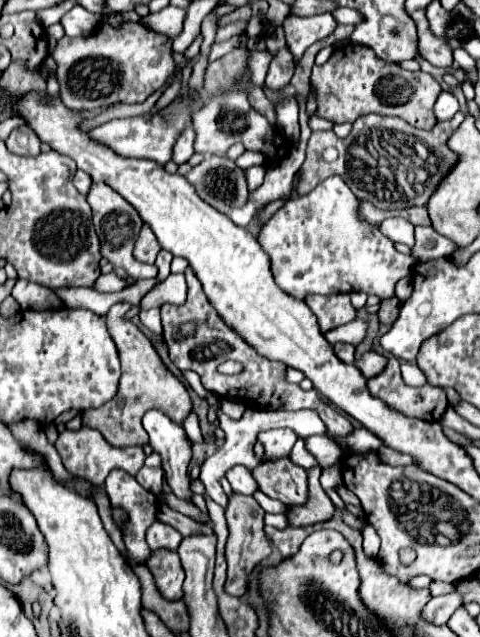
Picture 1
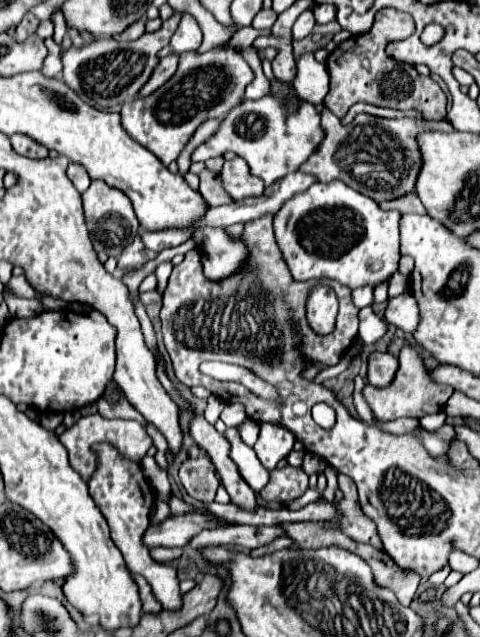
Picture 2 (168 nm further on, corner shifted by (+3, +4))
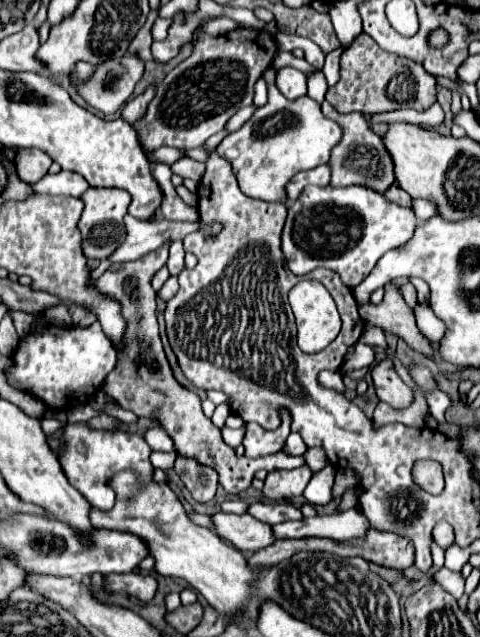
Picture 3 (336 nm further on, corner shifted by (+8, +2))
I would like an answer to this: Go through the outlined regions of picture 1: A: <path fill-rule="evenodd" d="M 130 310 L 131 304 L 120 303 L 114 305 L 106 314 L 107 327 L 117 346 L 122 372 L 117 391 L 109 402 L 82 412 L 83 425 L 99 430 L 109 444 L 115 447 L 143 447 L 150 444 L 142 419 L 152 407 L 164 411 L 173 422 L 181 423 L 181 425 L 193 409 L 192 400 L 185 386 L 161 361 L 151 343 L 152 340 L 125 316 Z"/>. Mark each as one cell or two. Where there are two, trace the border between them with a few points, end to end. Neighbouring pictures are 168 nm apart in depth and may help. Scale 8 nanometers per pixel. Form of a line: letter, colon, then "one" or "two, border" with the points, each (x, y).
A: one

